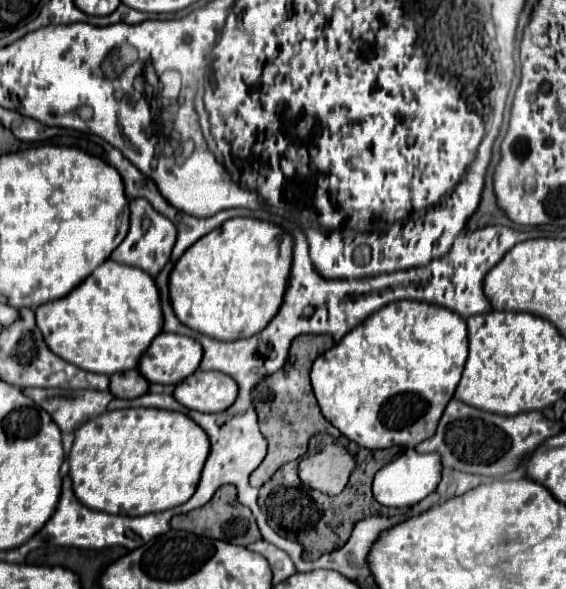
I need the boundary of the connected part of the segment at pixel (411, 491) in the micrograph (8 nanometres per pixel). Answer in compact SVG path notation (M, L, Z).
M407 449L399 459L391 461L389 465L385 465L383 469L379 469L375 473L375 479L373 479L373 497L385 505L385 507L409 507L409 505L415 505L417 503L417 491L419 493L425 493L425 481L423 481L423 475L433 475L433 491L437 489L439 481L441 481L441 471L443 471L443 465L441 465L441 459L439 455L435 453L417 453L415 449Z

